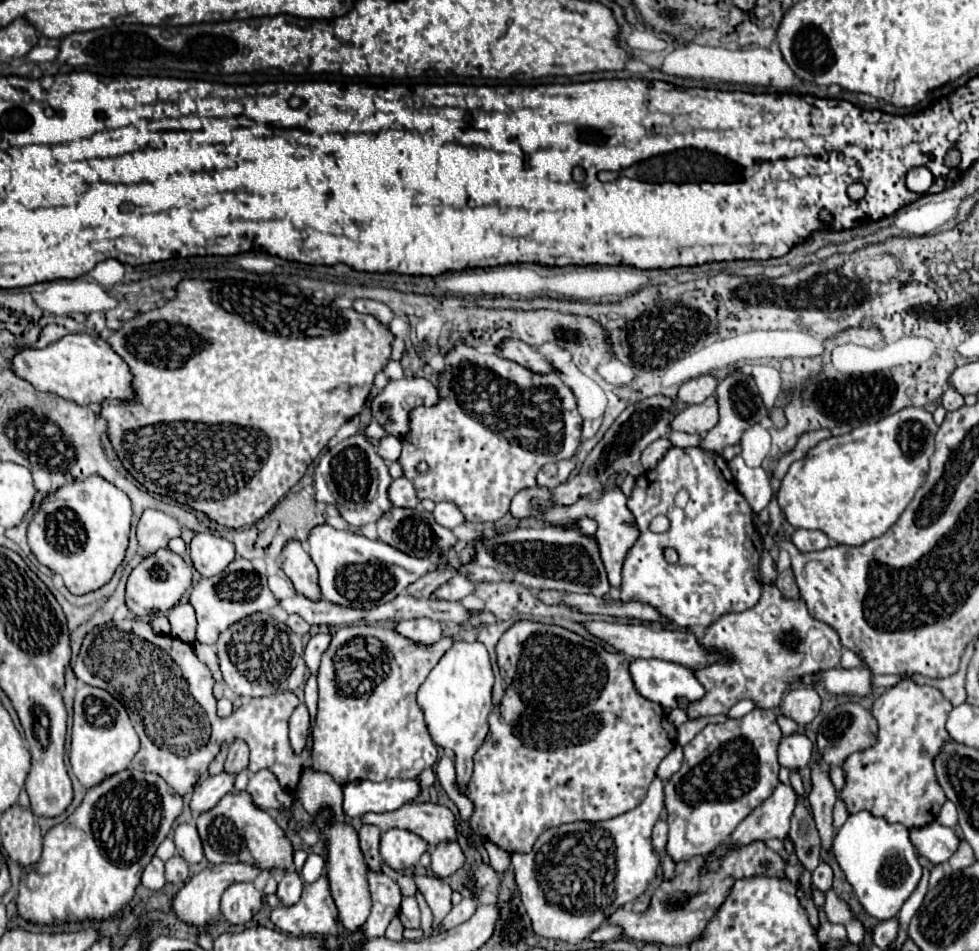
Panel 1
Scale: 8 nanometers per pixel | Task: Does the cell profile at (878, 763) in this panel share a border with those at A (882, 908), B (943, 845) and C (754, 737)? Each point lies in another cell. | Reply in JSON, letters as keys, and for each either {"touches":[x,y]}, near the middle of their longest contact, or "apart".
{"A":{"touches":[880,816]},"B":{"touches":[922,825]},"C":"apart"}

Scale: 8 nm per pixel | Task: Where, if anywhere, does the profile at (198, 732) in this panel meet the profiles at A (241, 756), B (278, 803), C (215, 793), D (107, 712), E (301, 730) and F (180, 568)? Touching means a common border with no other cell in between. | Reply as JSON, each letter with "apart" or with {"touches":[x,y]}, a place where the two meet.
{"A":{"touches":[247,745]},"B":{"touches":[277,778]},"C":{"touches":[198,782]},"D":{"touches":[125,711]},"E":{"touches":[288,732]},"F":{"touches":[139,617]}}

